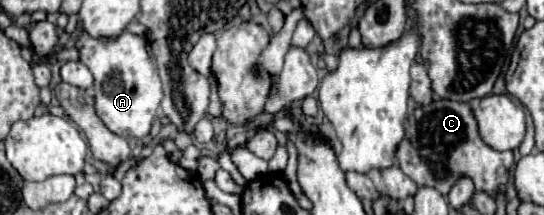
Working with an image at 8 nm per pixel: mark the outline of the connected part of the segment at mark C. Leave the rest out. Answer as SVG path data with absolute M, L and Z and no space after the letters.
M432 100L428 106L418 106L406 122L406 136L396 152L400 170L418 186L432 186L448 196L456 178L472 178L476 192L486 192L496 198L500 186L508 182L508 172L514 164L510 150L492 150L482 142L478 124L470 104L452 100Z

